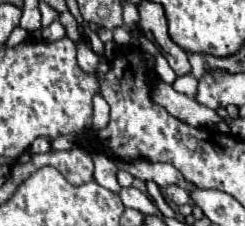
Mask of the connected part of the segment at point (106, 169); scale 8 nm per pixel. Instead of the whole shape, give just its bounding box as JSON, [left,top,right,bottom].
[94,155,122,193]

